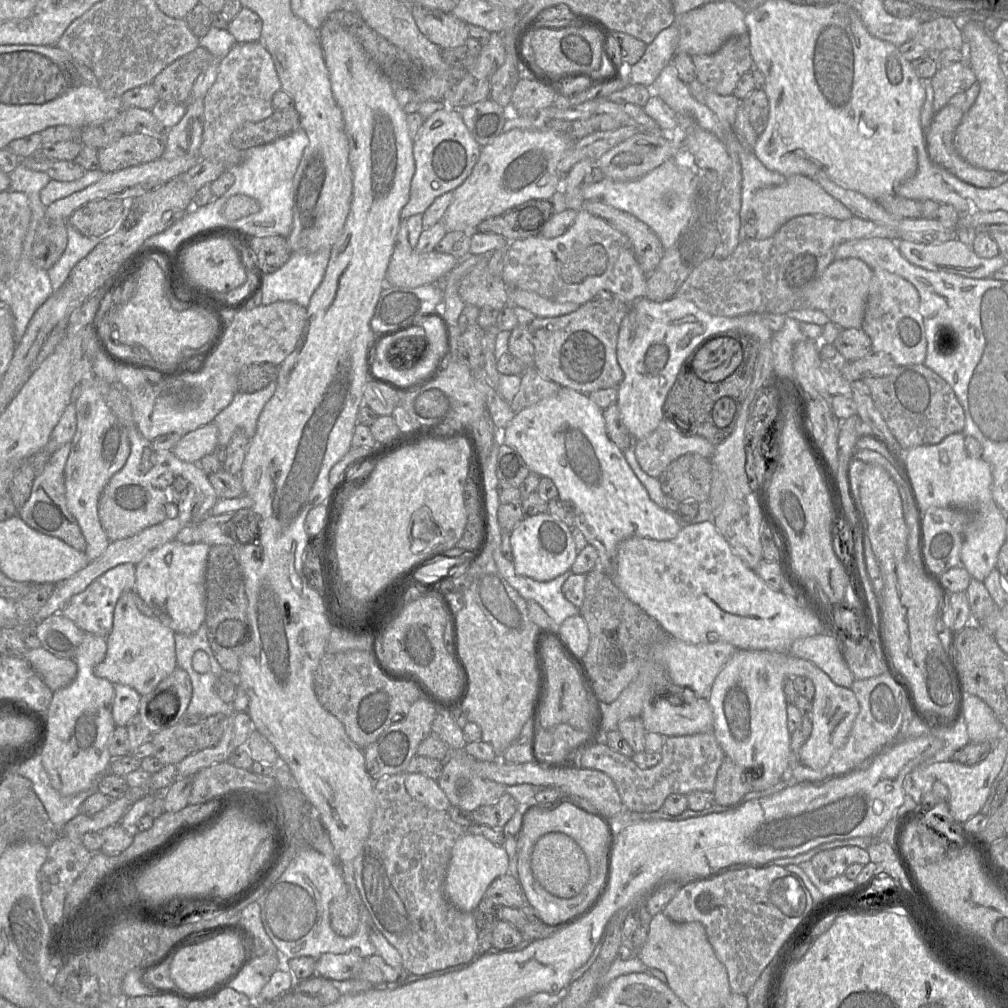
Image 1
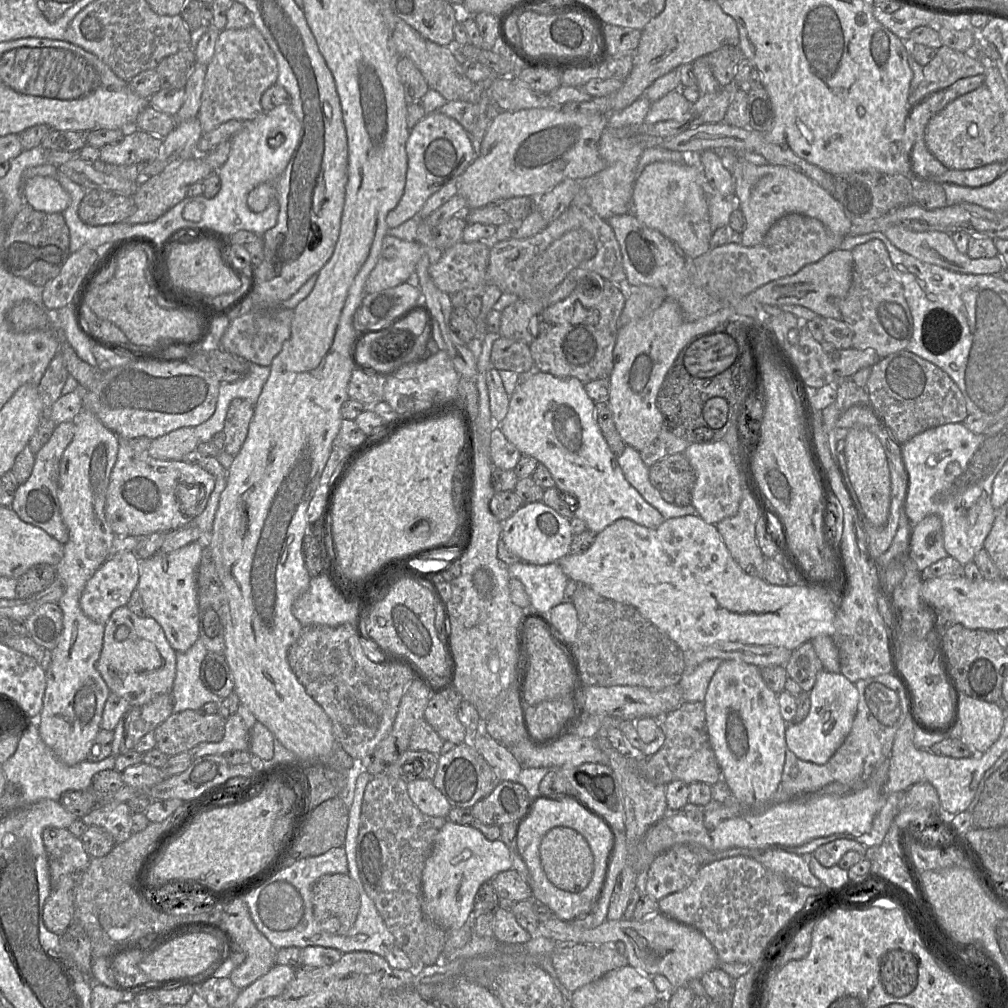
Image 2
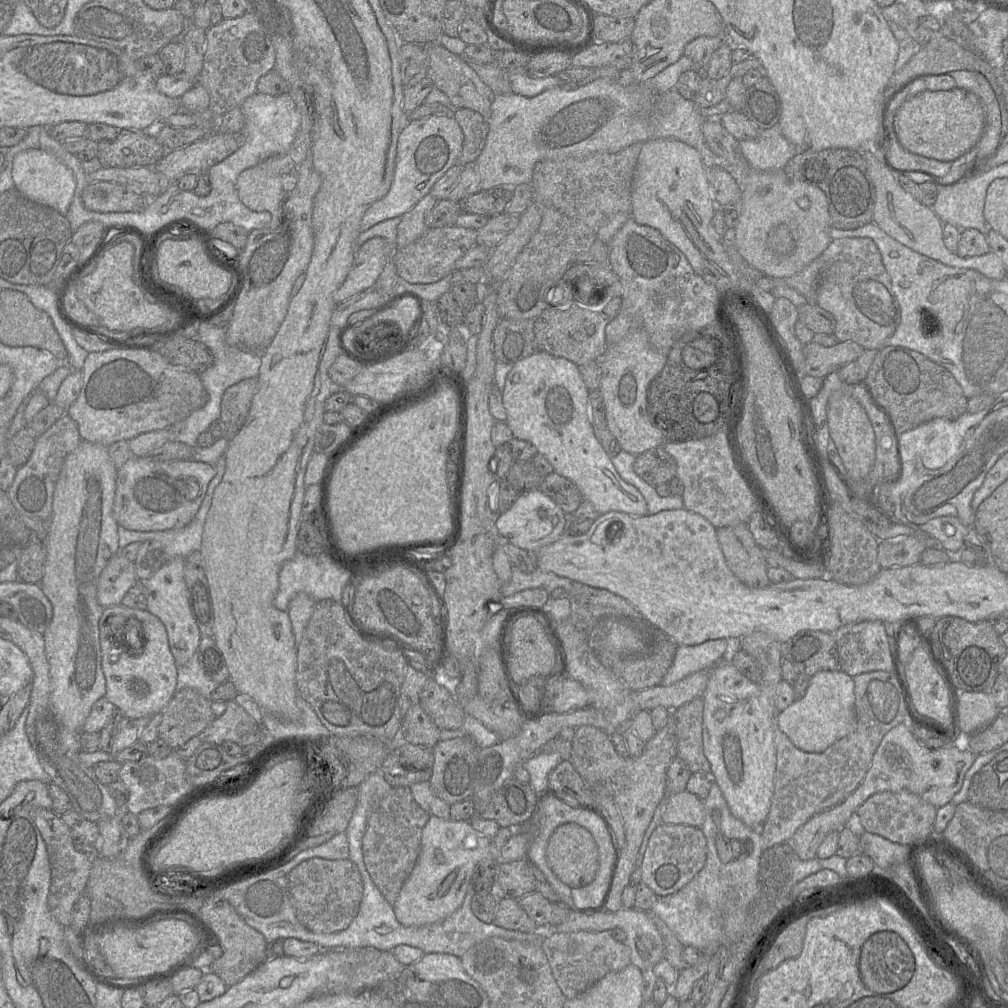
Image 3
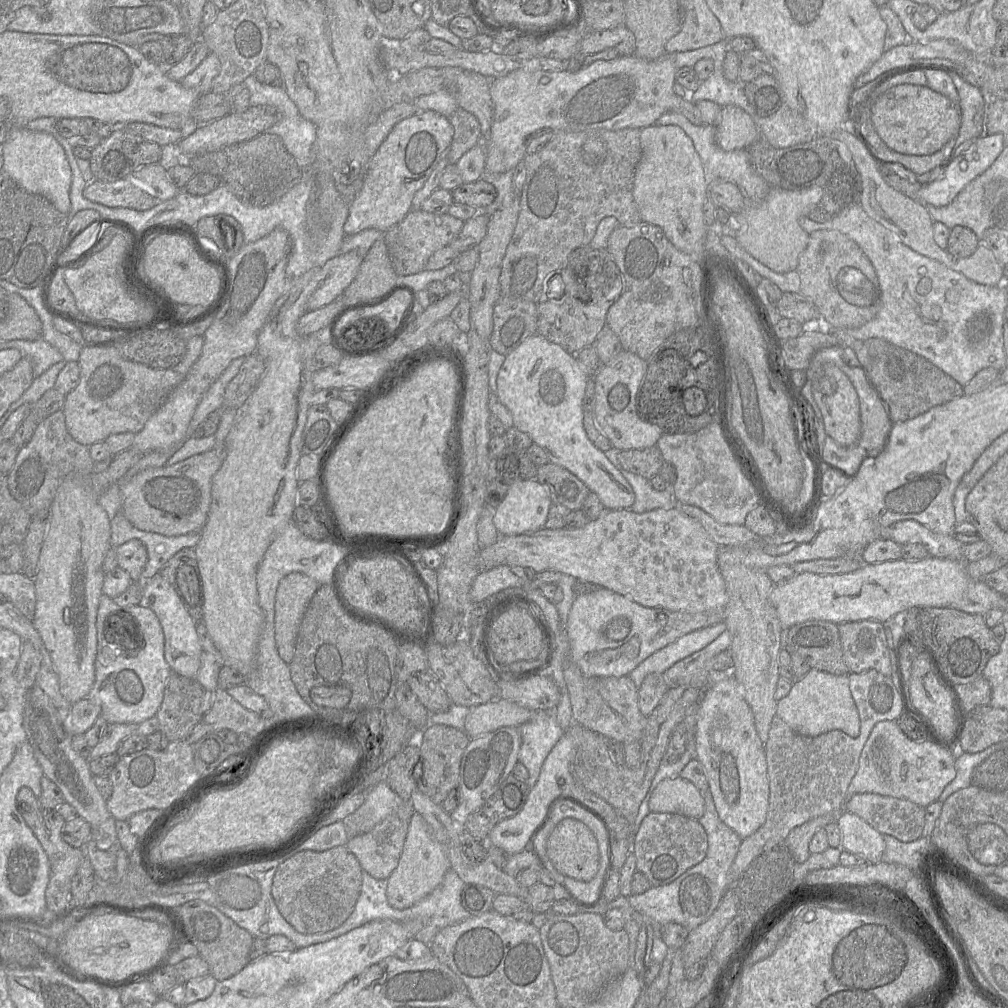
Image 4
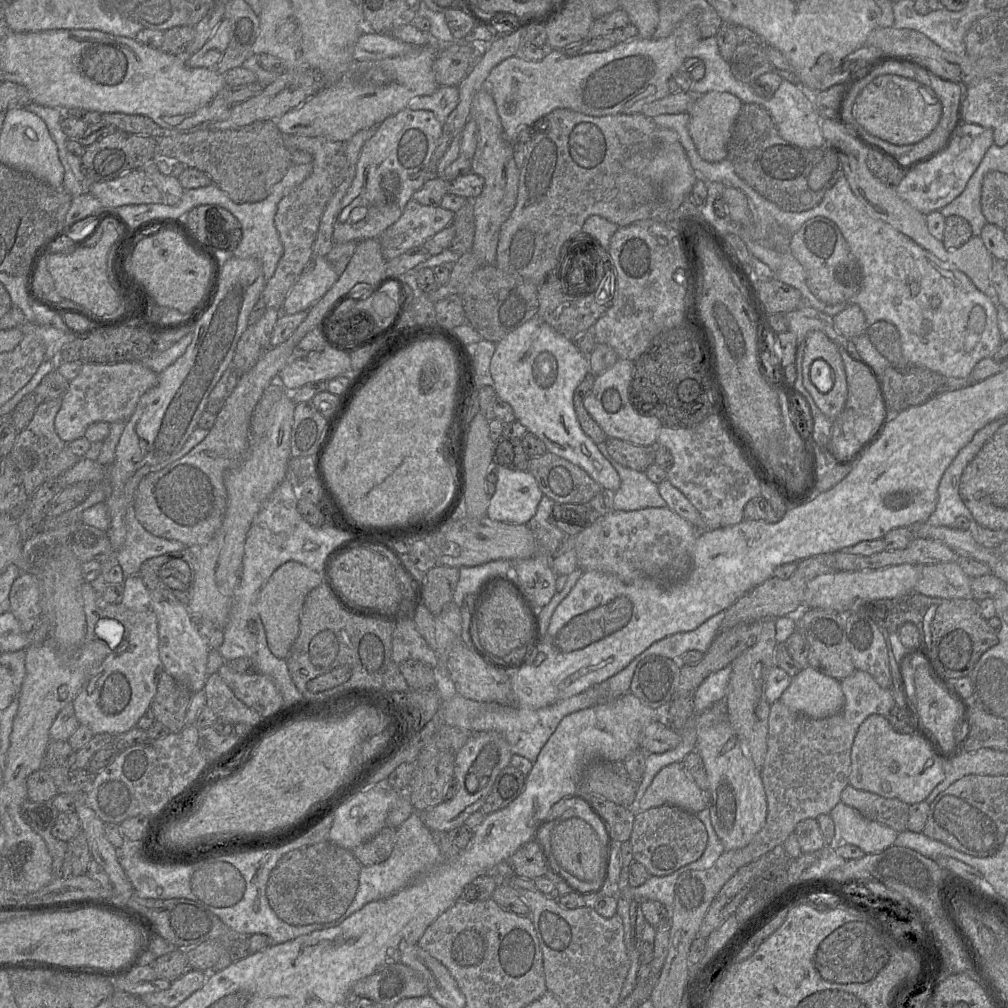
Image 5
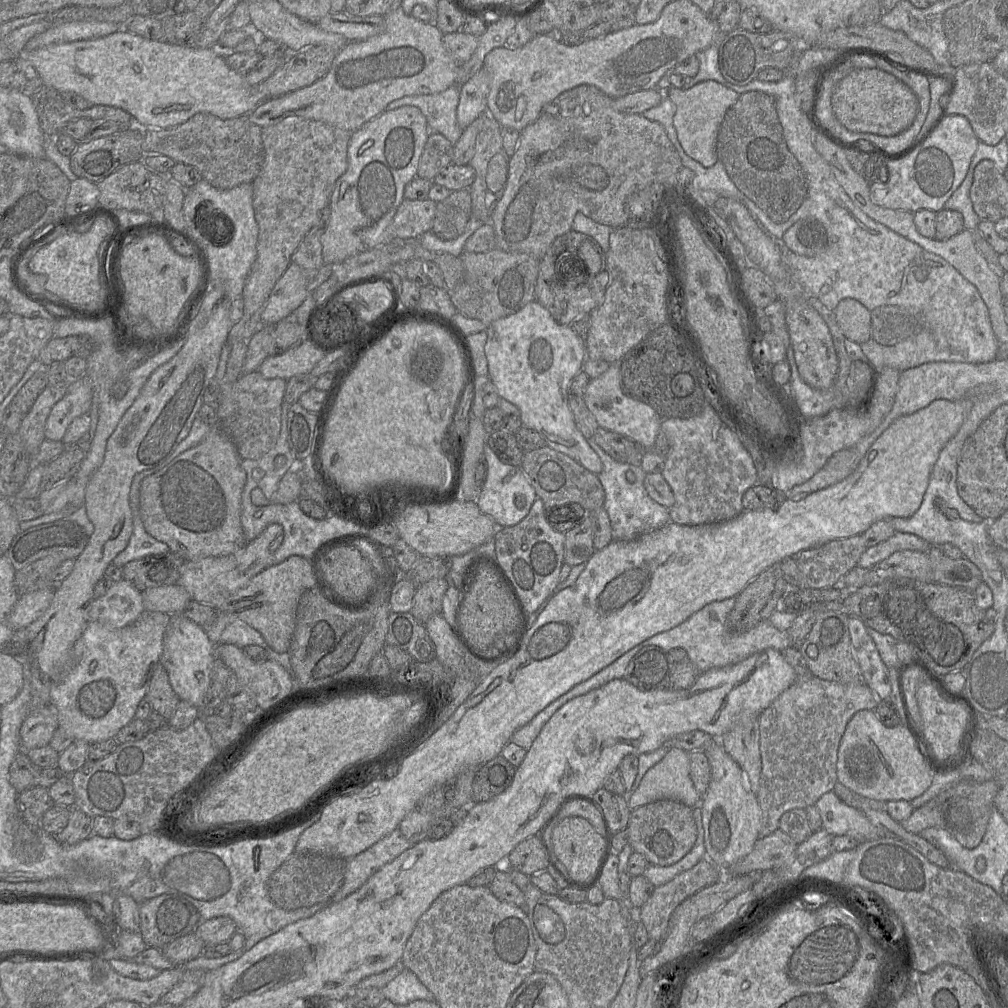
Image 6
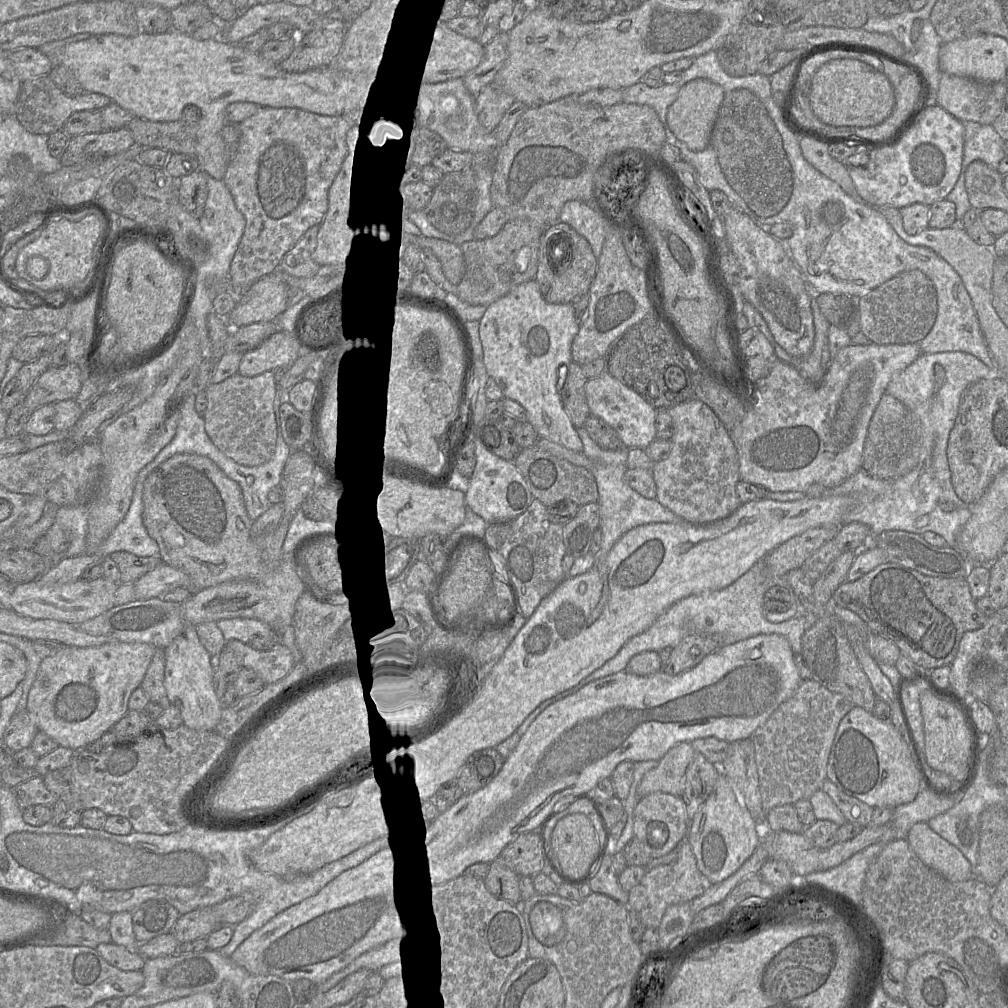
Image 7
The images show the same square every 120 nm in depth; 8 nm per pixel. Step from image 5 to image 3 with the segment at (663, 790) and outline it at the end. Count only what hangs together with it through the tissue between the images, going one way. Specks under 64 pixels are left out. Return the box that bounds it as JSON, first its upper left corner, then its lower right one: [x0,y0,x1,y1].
[662,790,704,829]

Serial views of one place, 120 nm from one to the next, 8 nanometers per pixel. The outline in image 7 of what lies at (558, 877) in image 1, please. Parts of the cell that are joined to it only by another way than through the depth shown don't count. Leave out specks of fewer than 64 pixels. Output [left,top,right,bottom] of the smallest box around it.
[551,813,600,879]

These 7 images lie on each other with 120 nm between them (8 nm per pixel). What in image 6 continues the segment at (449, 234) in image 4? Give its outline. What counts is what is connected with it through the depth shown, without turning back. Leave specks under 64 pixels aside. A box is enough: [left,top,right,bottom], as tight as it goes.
[391,198,436,239]

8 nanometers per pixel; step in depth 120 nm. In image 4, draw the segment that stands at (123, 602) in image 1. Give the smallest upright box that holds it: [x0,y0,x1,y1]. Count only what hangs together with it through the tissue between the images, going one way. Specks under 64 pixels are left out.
[86,594,172,725]

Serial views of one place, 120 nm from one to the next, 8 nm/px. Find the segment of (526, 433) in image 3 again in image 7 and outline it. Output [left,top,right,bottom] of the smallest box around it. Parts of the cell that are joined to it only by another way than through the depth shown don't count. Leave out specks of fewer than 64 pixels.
[479,279,583,452]

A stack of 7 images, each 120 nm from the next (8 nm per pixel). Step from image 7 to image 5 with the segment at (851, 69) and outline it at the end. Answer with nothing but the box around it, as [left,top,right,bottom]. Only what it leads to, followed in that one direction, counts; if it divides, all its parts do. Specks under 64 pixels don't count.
[852,75,942,145]

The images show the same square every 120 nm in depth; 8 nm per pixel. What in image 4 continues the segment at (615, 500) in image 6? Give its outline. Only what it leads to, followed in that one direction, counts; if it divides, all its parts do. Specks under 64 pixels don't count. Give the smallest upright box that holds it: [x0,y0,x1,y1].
[604,447,677,514]

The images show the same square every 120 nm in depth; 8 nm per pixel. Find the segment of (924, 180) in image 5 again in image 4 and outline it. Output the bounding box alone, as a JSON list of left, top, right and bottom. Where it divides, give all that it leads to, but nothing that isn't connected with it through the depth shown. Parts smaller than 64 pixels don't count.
[918,134,1005,207]

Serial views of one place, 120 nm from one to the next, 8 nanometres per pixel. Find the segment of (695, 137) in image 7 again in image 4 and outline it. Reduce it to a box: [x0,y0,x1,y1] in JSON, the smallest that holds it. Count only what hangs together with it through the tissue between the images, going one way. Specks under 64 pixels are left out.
[714,106,759,151]

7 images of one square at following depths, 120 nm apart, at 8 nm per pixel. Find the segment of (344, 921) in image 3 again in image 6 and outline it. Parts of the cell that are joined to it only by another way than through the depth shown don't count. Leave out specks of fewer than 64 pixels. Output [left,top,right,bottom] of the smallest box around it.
[267,853,346,910]

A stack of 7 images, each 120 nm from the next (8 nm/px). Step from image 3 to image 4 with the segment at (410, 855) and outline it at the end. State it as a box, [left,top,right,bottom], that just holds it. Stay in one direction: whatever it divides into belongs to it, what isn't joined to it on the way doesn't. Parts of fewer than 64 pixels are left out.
[346,799,414,880]

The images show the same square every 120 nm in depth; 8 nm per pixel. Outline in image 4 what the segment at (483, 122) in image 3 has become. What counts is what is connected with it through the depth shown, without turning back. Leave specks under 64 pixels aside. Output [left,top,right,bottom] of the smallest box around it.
[448,107,482,164]

